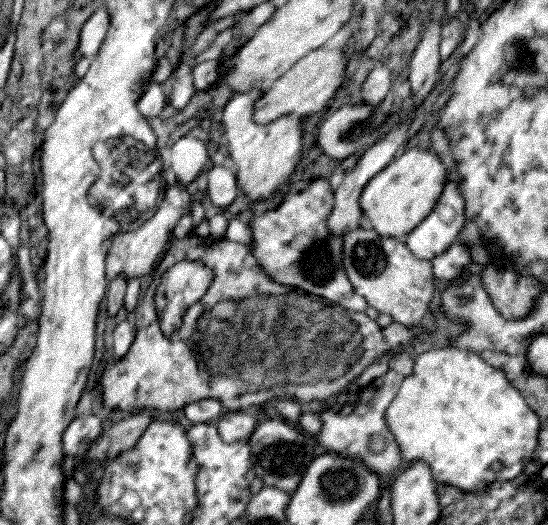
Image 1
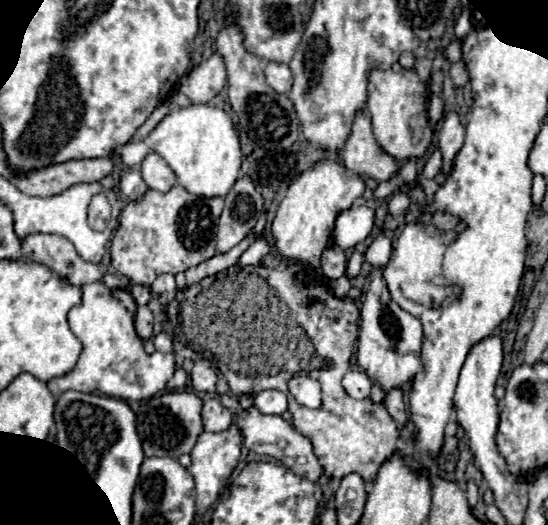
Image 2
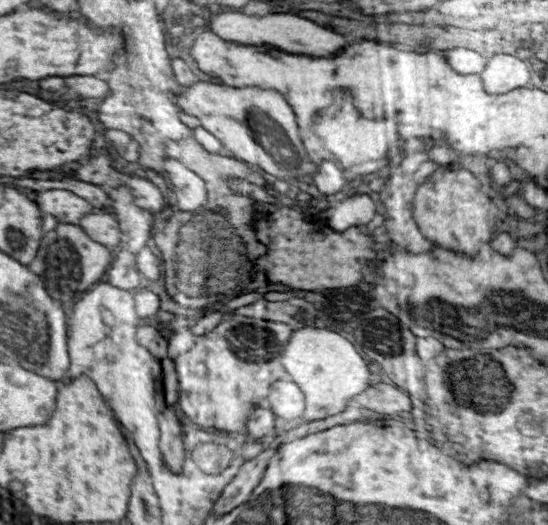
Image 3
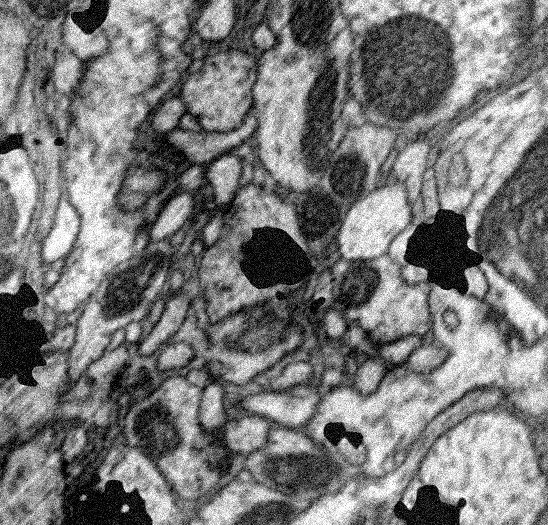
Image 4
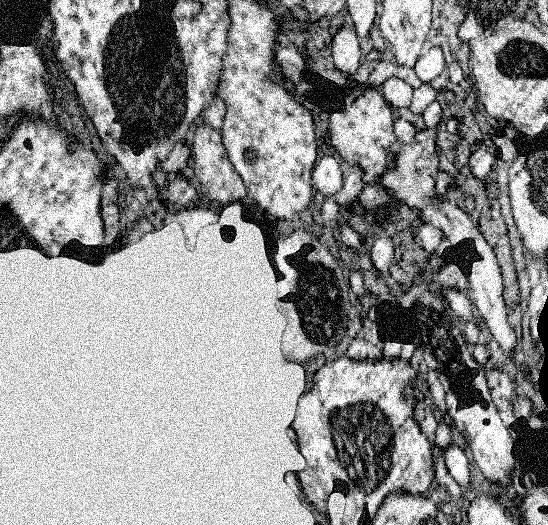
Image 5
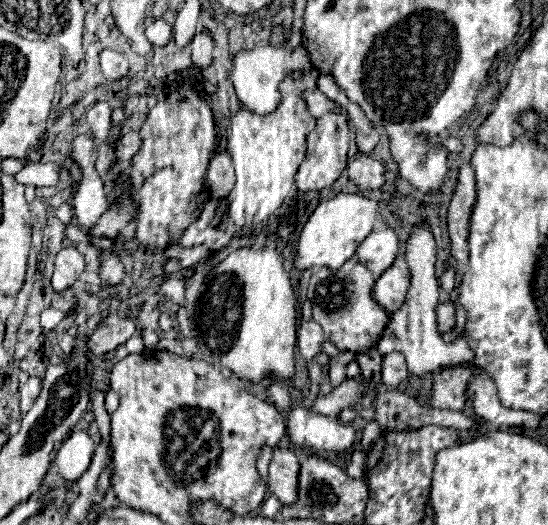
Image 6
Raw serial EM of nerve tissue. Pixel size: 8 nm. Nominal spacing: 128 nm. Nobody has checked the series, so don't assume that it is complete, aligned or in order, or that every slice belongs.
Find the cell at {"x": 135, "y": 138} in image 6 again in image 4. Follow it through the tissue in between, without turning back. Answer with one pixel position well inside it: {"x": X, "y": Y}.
{"x": 168, "y": 113}

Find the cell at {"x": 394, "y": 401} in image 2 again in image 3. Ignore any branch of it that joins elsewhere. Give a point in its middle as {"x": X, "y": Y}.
{"x": 182, "y": 72}

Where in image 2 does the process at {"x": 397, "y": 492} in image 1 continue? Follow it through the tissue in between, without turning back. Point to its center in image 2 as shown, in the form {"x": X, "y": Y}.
{"x": 21, "y": 417}

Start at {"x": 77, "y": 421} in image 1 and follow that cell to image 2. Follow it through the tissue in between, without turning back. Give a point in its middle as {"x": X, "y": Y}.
{"x": 351, "y": 496}

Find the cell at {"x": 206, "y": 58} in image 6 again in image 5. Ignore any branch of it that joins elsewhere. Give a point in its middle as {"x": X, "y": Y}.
{"x": 347, "y": 51}

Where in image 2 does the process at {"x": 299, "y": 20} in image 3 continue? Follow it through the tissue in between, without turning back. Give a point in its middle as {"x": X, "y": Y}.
{"x": 477, "y": 409}

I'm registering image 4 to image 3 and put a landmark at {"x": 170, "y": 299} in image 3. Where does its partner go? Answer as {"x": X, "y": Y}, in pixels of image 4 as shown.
{"x": 321, "y": 358}

